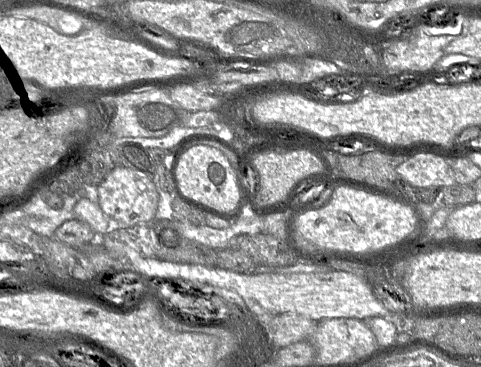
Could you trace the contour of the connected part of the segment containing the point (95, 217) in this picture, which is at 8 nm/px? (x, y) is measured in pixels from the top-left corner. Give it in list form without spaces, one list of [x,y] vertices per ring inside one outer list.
[[[84,188],[84,197],[77,199],[72,205],[72,219],[87,223],[97,237],[120,229],[120,223],[105,216],[99,206],[89,199],[89,194]]]

